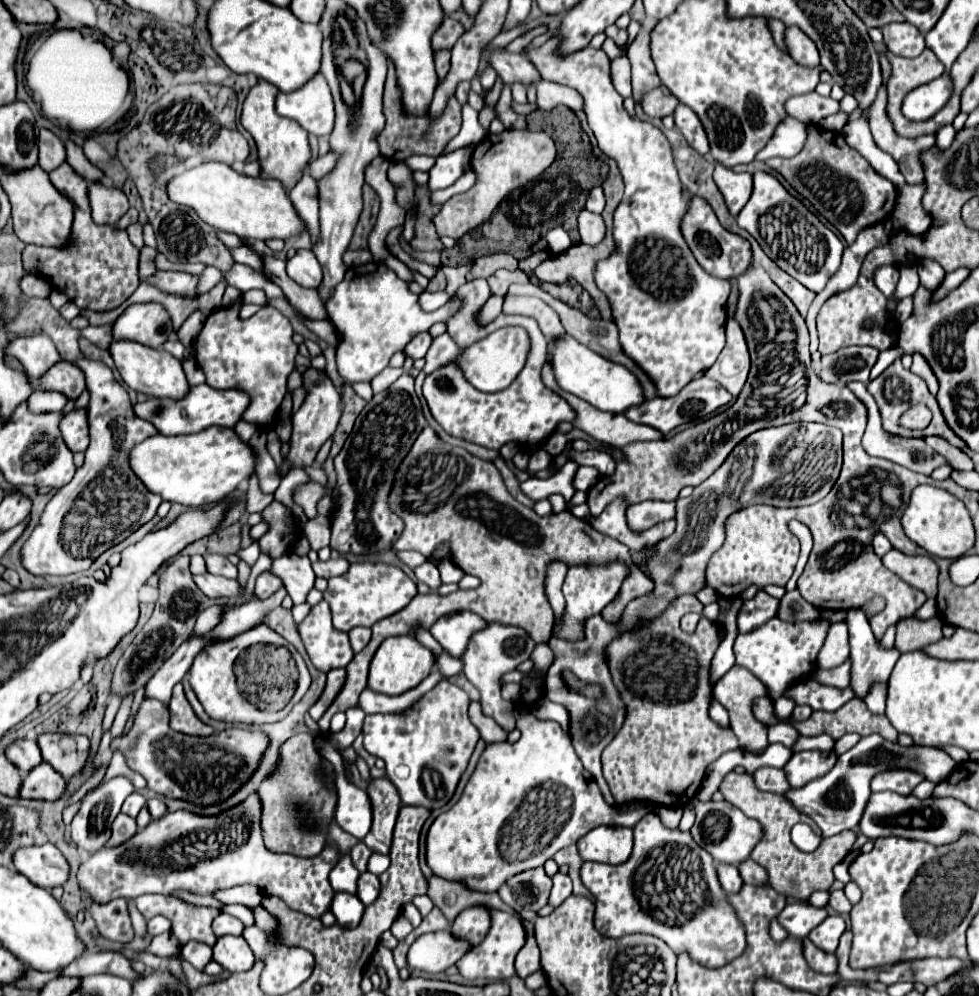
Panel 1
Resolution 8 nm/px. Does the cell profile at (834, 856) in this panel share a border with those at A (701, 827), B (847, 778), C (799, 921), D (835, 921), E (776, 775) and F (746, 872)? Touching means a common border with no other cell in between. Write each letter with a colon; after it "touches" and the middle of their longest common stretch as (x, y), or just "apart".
A: touches (750, 817)
B: touches (802, 812)
C: touches (798, 899)
D: apart
E: touches (761, 789)
F: touches (762, 867)

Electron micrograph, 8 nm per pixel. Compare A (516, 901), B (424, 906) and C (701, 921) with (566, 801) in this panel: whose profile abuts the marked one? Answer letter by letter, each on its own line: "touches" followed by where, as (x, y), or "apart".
A: touches (517, 873)
B: apart
C: touches (642, 818)

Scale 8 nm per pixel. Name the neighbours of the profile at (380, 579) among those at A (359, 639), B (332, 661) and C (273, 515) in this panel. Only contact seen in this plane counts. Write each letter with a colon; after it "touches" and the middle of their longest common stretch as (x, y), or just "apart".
A: touches (359, 626)
B: touches (331, 617)
C: apart

